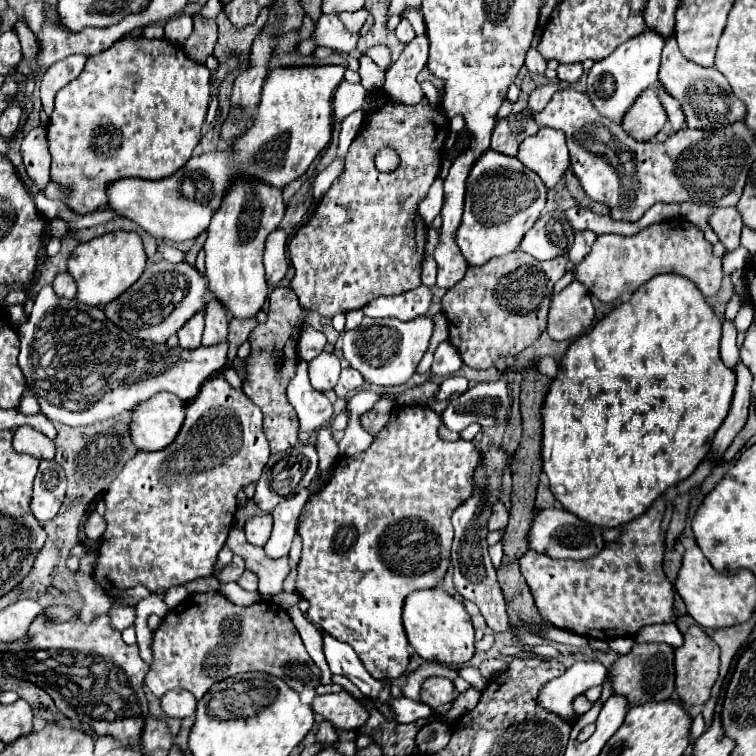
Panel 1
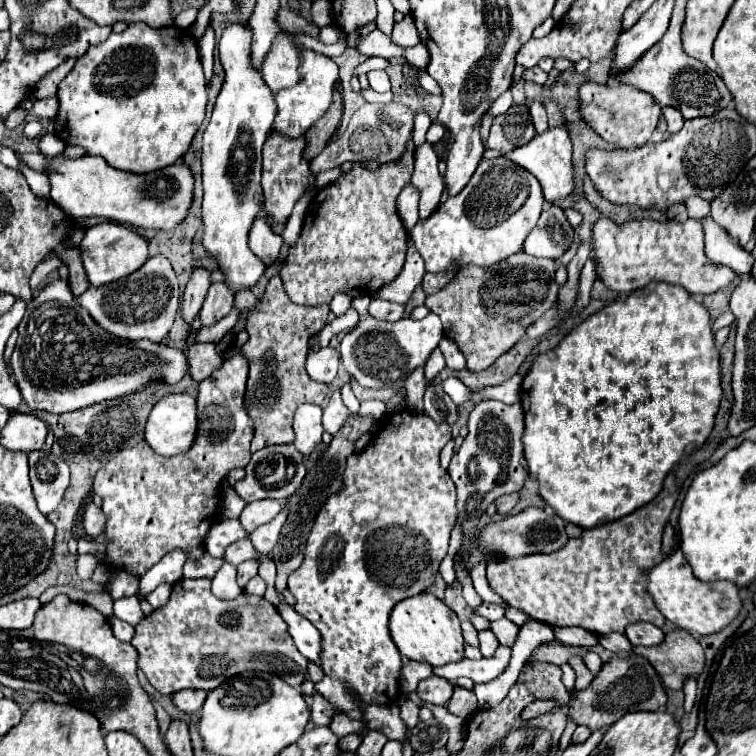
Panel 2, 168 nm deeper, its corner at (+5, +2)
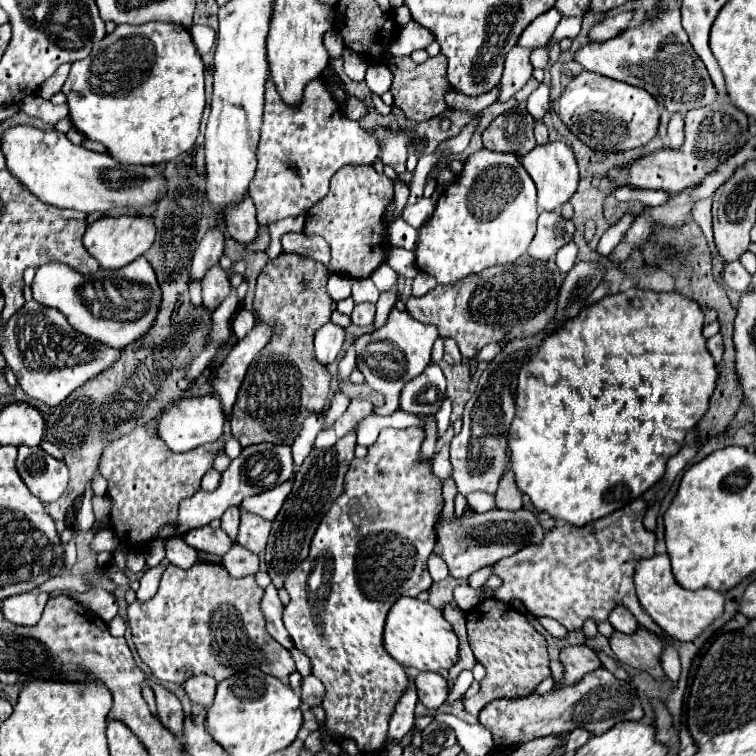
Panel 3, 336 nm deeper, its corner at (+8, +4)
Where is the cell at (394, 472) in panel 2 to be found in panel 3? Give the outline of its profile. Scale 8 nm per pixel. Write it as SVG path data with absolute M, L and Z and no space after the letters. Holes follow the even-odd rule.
M386 428L386 430L380 432L376 444L372 444L368 448L368 454L364 458L354 458L352 460L352 464L350 464L350 468L346 472L344 492L332 504L328 514L322 518L322 522L320 522L320 526L318 526L318 530L316 530L316 534L312 538L312 544L310 544L310 556L294 572L290 572L290 576L286 578L286 584L284 584L286 592L290 594L290 602L284 608L282 620L284 620L284 626L286 626L294 646L310 658L312 674L316 678L320 678L320 682L326 688L326 696L322 700L322 706L326 710L326 728L328 728L328 732L330 732L330 736L334 738L336 744L342 744L344 740L354 740L358 750L364 752L364 754L372 754L372 752L382 752L384 750L384 744L386 744L386 738L388 738L388 720L390 720L390 716L394 712L396 702L402 698L402 694L408 688L408 676L406 676L404 668L384 650L384 644L382 644L382 630L384 630L386 614L392 608L392 604L398 600L398 596L416 598L420 592L426 592L430 588L430 584L432 584L432 578L430 578L428 568L426 568L426 560L432 554L434 544L436 544L436 520L438 520L438 516L442 512L442 492L440 492L442 484L440 484L438 478L434 478L434 474L430 470L430 462L418 462L422 440L424 440L424 434L422 434L420 428L406 428L406 430Z

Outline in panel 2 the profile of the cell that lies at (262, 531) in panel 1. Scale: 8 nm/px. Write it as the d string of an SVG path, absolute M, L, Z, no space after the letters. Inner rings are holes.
M259 500L259 502L251 502L245 506L245 510L241 512L241 526L245 528L247 534L251 534L251 530L255 530L255 526L263 526L269 520L275 518L275 514L281 510L281 502L279 500Z

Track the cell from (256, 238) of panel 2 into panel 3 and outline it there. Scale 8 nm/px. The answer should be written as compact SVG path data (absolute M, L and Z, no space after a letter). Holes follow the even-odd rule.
M246 196L244 202L236 204L236 208L228 208L228 212L224 212L222 222L234 240L252 242L256 238L256 232L258 232L256 208L252 204L252 198Z

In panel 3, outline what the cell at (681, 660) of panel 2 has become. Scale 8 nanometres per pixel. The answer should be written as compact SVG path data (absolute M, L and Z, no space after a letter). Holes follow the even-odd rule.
M638 628L632 634L622 634L614 630L608 642L622 664L650 672L656 680L666 678L660 668L660 652L664 644L656 634L648 632L646 628Z

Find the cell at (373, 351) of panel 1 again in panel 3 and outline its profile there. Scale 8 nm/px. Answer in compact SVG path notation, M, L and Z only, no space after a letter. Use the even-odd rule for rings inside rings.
M396 306L390 310L388 322L384 328L362 334L354 340L356 346L356 358L358 358L358 370L366 376L366 382L372 390L382 392L386 398L386 404L376 408L373 412L377 415L388 415L398 410L398 398L400 390L406 382L416 378L424 372L424 368L430 364L430 352L432 344L438 338L436 326L422 324L416 318L412 318L406 310L400 312Z

